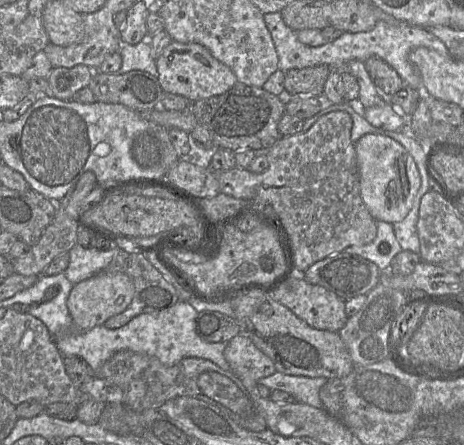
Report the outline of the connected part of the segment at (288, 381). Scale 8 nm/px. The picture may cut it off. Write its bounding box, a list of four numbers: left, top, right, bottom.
[258,371,328,408]

